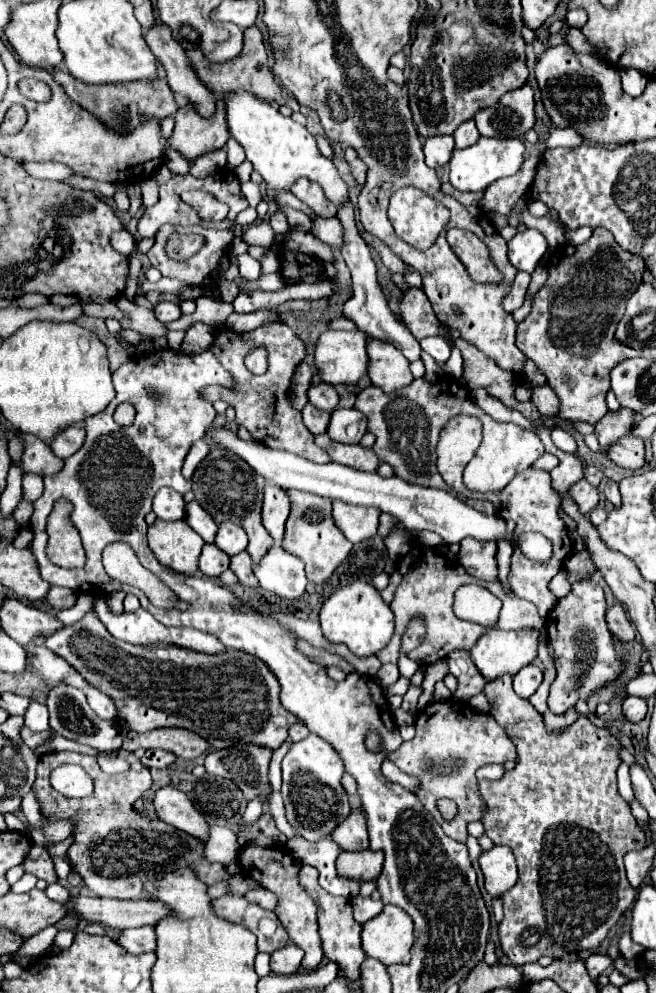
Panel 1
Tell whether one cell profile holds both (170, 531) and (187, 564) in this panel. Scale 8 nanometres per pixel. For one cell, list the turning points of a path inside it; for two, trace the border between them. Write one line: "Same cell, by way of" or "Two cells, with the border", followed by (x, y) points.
Same cell, by way of (182, 552), (188, 558)

